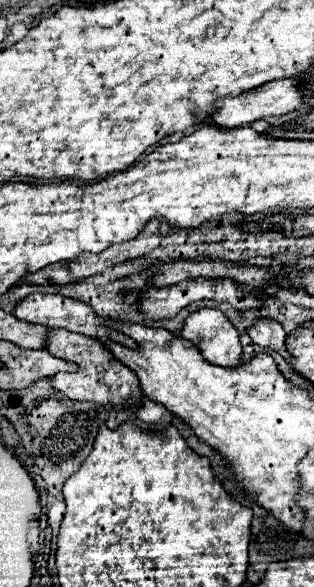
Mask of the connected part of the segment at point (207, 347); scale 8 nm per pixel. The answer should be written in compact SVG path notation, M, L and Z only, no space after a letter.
M217 308L193 312L181 330L181 336L193 342L205 360L223 368L241 364L241 344L235 326Z

